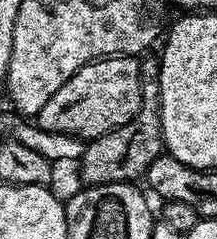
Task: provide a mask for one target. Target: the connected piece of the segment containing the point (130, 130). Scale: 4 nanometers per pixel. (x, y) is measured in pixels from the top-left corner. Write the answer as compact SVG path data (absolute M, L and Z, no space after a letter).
M155 58L143 60L140 69L140 97L143 103L140 112L126 125L115 127L105 135L91 140L79 159L80 178L85 184L127 183L144 177L148 166L162 154L164 134L160 128L160 84L157 79L158 63Z

